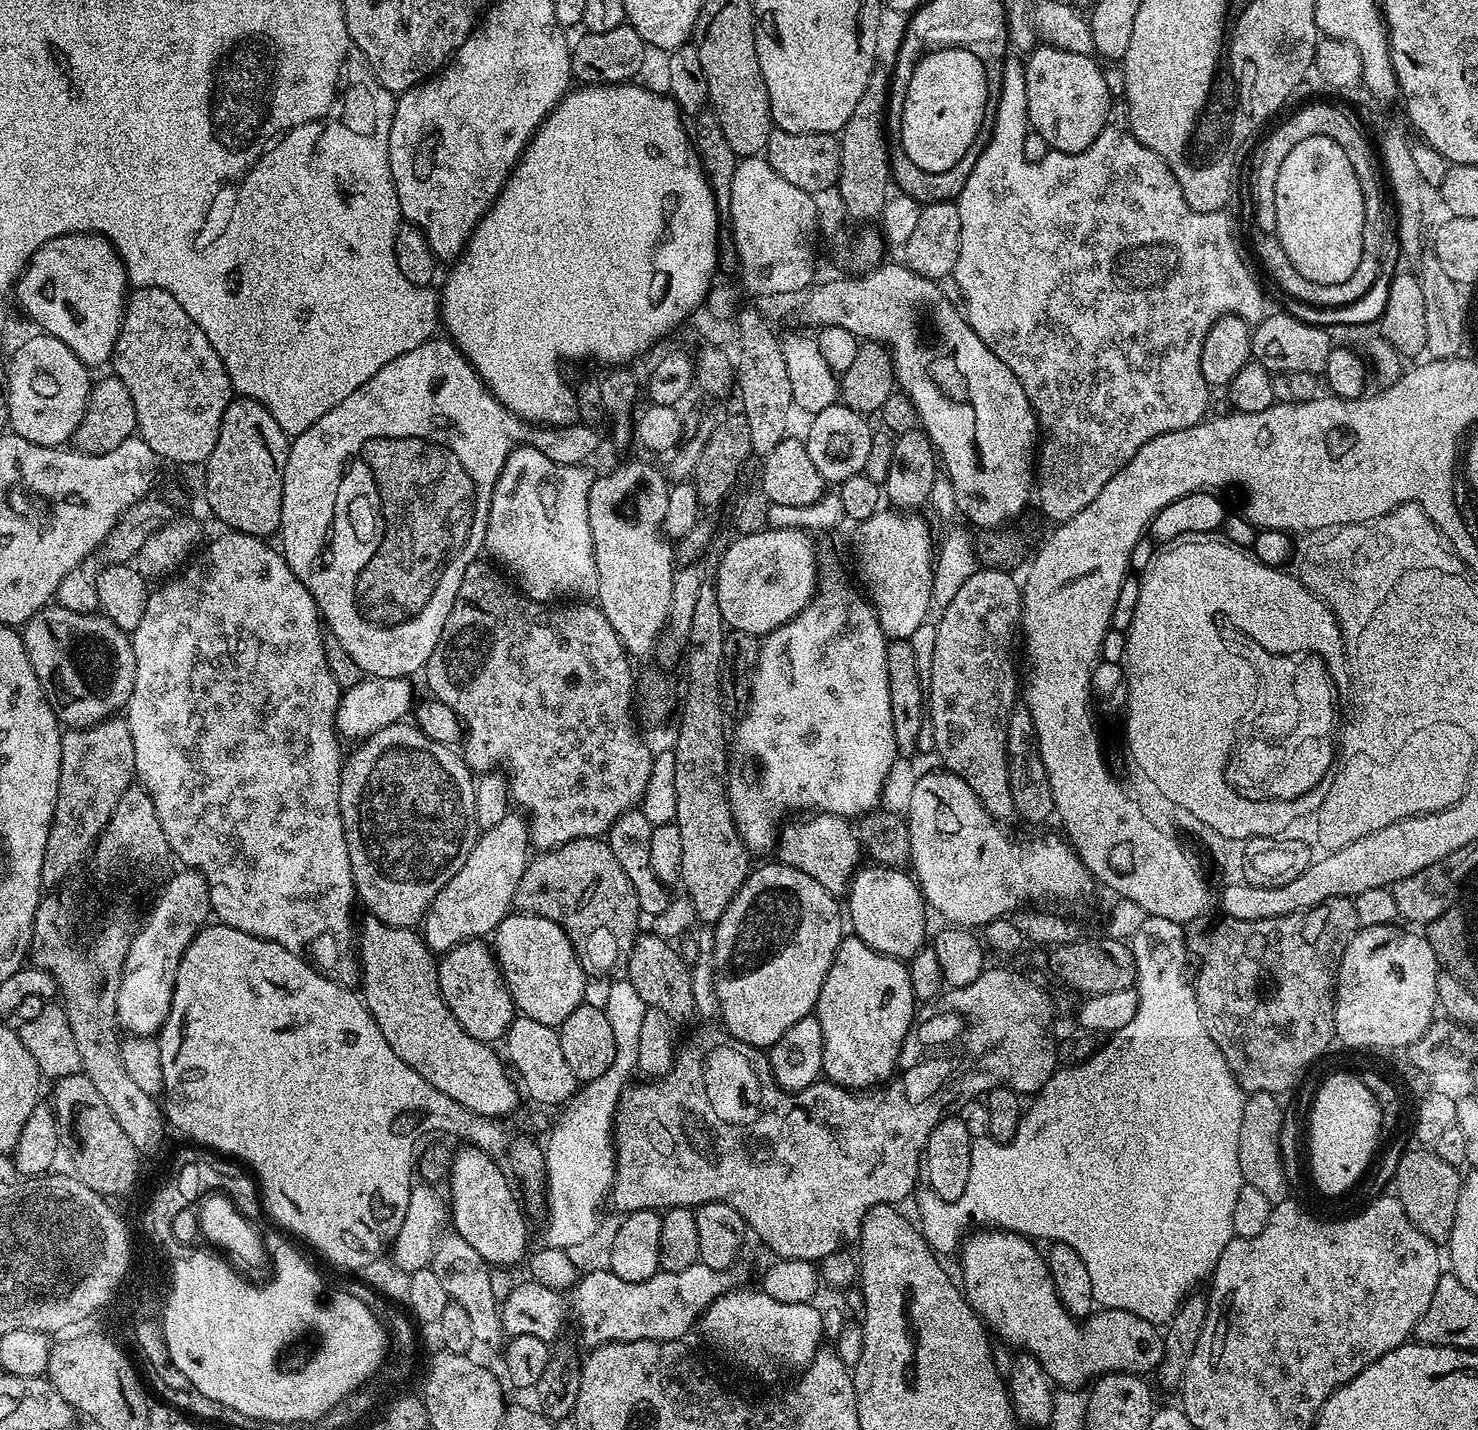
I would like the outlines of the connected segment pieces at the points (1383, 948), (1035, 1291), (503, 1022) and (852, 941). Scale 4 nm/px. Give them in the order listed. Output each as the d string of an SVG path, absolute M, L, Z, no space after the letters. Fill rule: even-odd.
M1383 924L1382 926L1361 927L1356 937L1346 946L1342 954L1342 962L1336 971L1336 1009L1334 1010L1334 1026L1336 1027L1335 1039L1344 1043L1348 1048L1404 1048L1416 1044L1422 1034L1432 1025L1432 1021L1438 1012L1438 1001L1436 999L1436 977L1438 975L1438 963L1435 952L1430 946L1428 938L1416 930L1407 927L1400 928L1396 924Z
M1003 1230L973 1231L959 1245L958 1280L962 1285L964 1299L980 1315L989 1333L995 1339L997 1336L1000 1339L997 1341L1003 1342L1009 1349L1023 1350L1036 1358L1051 1383L1064 1390L1079 1389L1081 1387L1079 1384L1087 1385L1108 1372L1155 1373L1164 1357L1164 1337L1161 1329L1138 1318L1138 1314L1117 1308L1093 1311L1083 1322L1076 1319L1056 1296L1055 1284L1051 1280L1045 1253L1039 1252L1035 1246L1037 1247L1029 1237Z
M483 939L467 940L439 957L440 989L446 1006L450 1006L454 1018L460 1023L462 1030L466 1030L466 1034L485 1042L497 1042L496 1040L503 1041L508 1035L508 1028L514 1019L514 1005L510 990L500 972L500 963L496 961L495 951L489 945L487 948L484 943Z
M854 934L845 935L834 954L834 962L830 962L826 982L822 982L822 990L818 994L814 1009L814 1014L822 1026L823 1075L831 1083L853 1090L871 1090L883 1085L895 1073L900 1063L902 1042L917 1011L918 1001L912 993L907 963L874 951Z

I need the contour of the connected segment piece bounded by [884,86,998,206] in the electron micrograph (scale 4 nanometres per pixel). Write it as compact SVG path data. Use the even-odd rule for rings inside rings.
M990 86L987 90L986 105L983 110L982 122L979 124L978 134L975 135L975 140L971 144L970 150L968 150L966 154L964 154L962 158L950 168L950 170L938 172L922 170L921 167L915 166L914 162L911 162L908 155L903 153L903 148L899 146L901 140L902 114L893 114L893 112L886 110L884 114L885 135L891 146L890 168L891 177L895 187L901 193L914 199L914 201L921 206L925 204L951 203L952 201L959 199L963 187L966 186L967 179L970 178L970 171L974 168L974 162L977 161L980 152L985 148L986 142L992 137L994 118L997 117L997 99L997 89Z

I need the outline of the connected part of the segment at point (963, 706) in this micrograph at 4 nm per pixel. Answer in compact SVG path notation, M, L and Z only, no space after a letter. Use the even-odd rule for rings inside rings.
M980 568L970 574L966 582L958 589L950 603L942 608L940 620L935 621L936 637L934 638L934 662L930 662L930 682L926 685L926 719L930 726L934 726L934 751L941 756L943 767L953 772L982 802L982 806L996 819L997 824L1009 826L1017 823L1018 817L1014 806L1014 794L1010 786L1010 770L1008 769L1008 747L1006 746L1006 734L1008 733L1008 719L1012 709L1018 700L1018 668L1016 672L1016 656L1012 653L1012 647L1018 644L1018 629L1020 628L1020 609L1024 607L1024 598L1021 585L1015 580L1012 572L1003 572L993 568Z

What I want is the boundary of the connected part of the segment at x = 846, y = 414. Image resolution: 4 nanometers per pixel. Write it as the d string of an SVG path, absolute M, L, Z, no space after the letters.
M843 402L828 405L811 417L812 425L808 428L804 445L818 474L822 474L829 485L839 486L846 478L854 478L863 473L874 433L873 426L864 420L867 419L861 413L850 410Z

